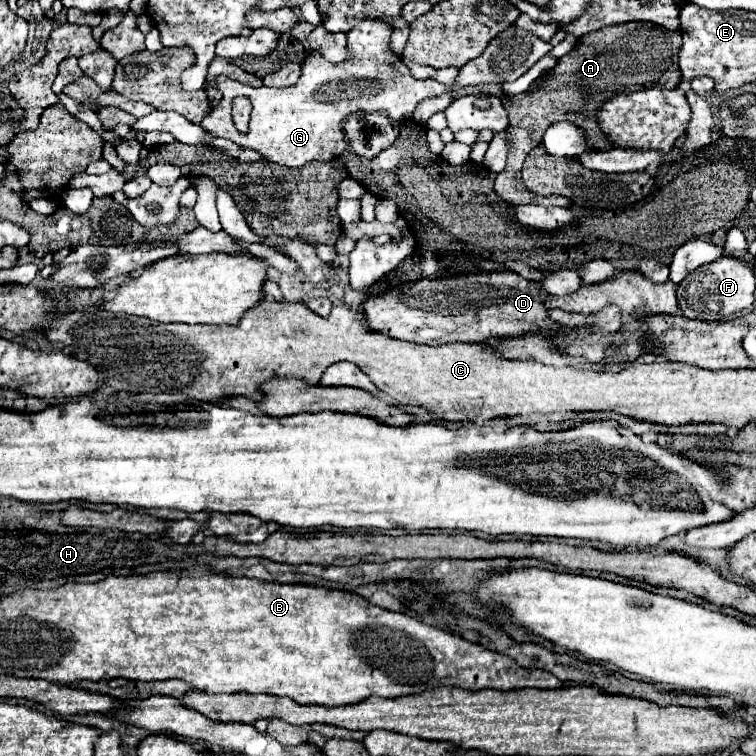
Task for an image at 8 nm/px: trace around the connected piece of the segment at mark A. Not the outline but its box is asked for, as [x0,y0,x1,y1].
[453,23,681,207]

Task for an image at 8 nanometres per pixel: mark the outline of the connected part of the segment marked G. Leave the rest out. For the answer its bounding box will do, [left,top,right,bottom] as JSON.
[201,19,445,167]

